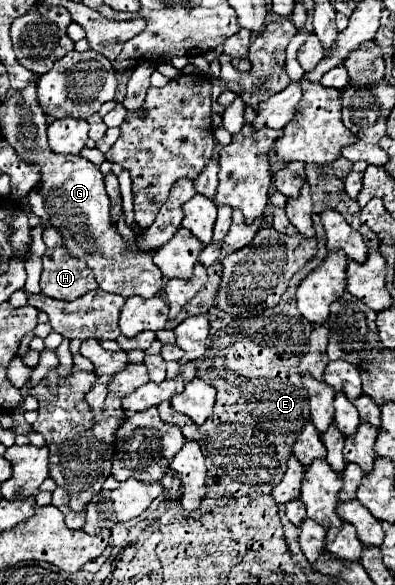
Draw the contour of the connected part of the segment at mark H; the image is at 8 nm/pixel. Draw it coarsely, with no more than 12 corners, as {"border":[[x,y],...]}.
{"border":[[65,246],[45,250],[41,290],[77,300],[97,288],[93,270]]}

